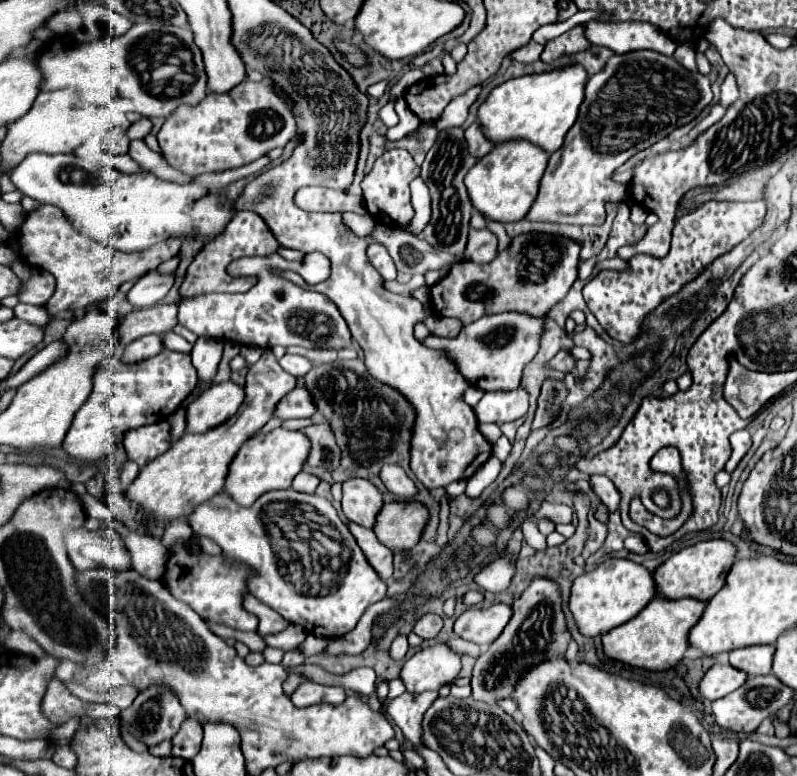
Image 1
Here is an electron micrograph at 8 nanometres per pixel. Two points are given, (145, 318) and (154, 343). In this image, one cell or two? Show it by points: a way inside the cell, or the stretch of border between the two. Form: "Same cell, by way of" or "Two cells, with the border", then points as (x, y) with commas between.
Two cells, with the border (119, 356), (123, 353), (124, 347), (137, 338), (151, 334), (162, 336)

